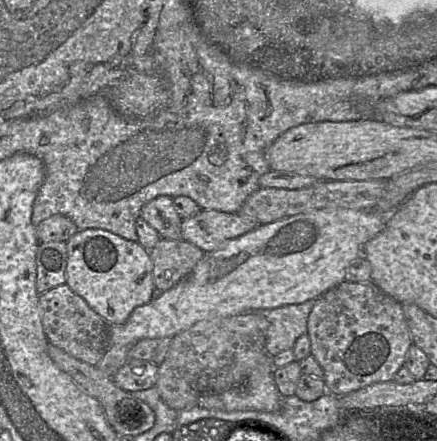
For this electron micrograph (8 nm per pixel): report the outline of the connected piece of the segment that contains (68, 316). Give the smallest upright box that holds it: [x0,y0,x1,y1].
[40,283,110,366]

